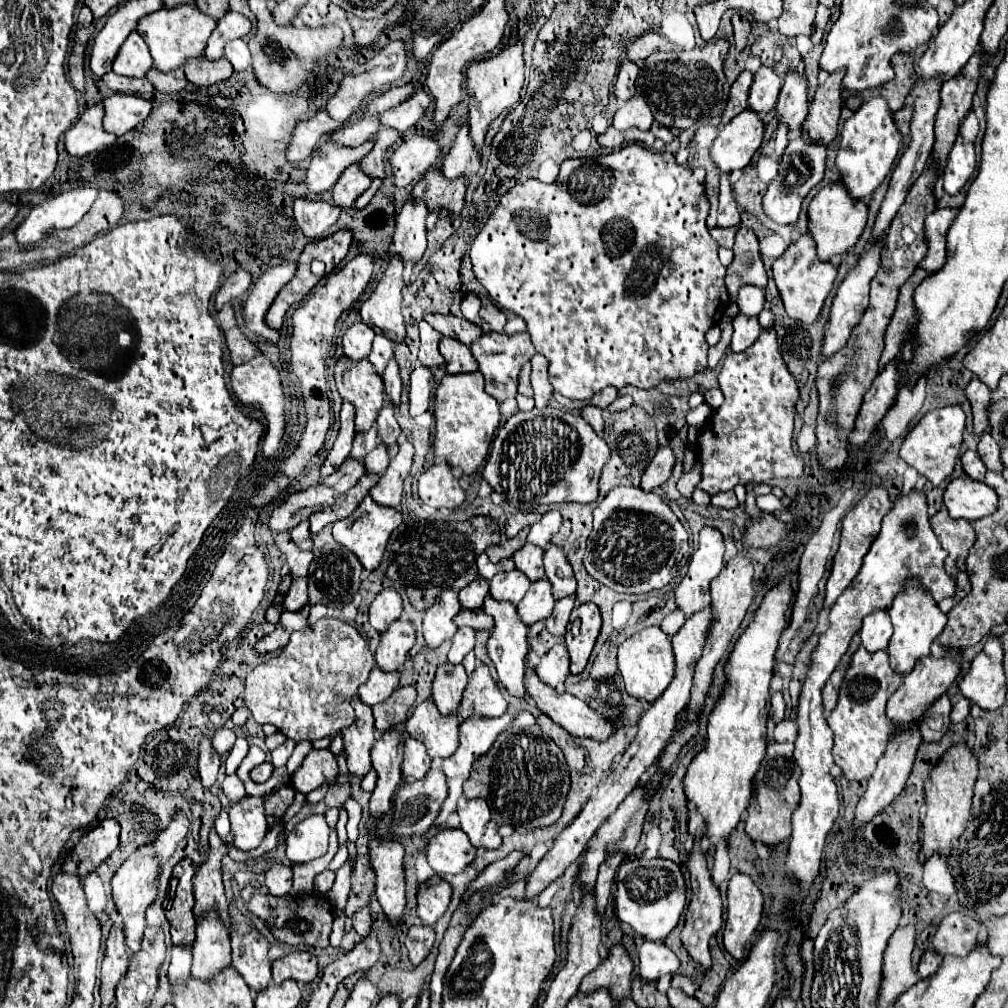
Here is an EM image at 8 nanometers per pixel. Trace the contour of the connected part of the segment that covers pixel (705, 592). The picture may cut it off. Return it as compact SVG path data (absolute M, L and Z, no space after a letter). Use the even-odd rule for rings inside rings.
M714 527L700 529L698 549L692 553L686 577L676 587L676 605L682 607L688 617L692 613L696 613L696 611L700 611L700 609L710 605L710 581L722 571L722 567L724 567L724 559L722 557L724 557L724 537L722 537L722 533L718 529L714 529Z

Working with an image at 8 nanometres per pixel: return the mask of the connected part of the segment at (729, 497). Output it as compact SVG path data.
M722 491L722 493L712 495L712 505L718 505L718 507L726 507L726 509L730 509L730 507L736 507L738 501L736 501L734 491Z

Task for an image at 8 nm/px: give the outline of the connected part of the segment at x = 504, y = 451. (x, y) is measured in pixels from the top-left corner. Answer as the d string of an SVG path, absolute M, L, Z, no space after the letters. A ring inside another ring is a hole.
M546 405L528 413L518 411L498 429L482 479L516 509L524 509L526 503L532 503L528 509L562 501L592 503L598 499L598 479L608 459L606 441L580 415Z

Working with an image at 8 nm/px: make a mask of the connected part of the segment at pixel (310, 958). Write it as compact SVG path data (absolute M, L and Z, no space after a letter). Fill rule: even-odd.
M294 951L284 955L282 959L276 959L272 963L272 977L274 983L282 983L286 979L310 983L318 975L318 963L316 957L308 951Z

